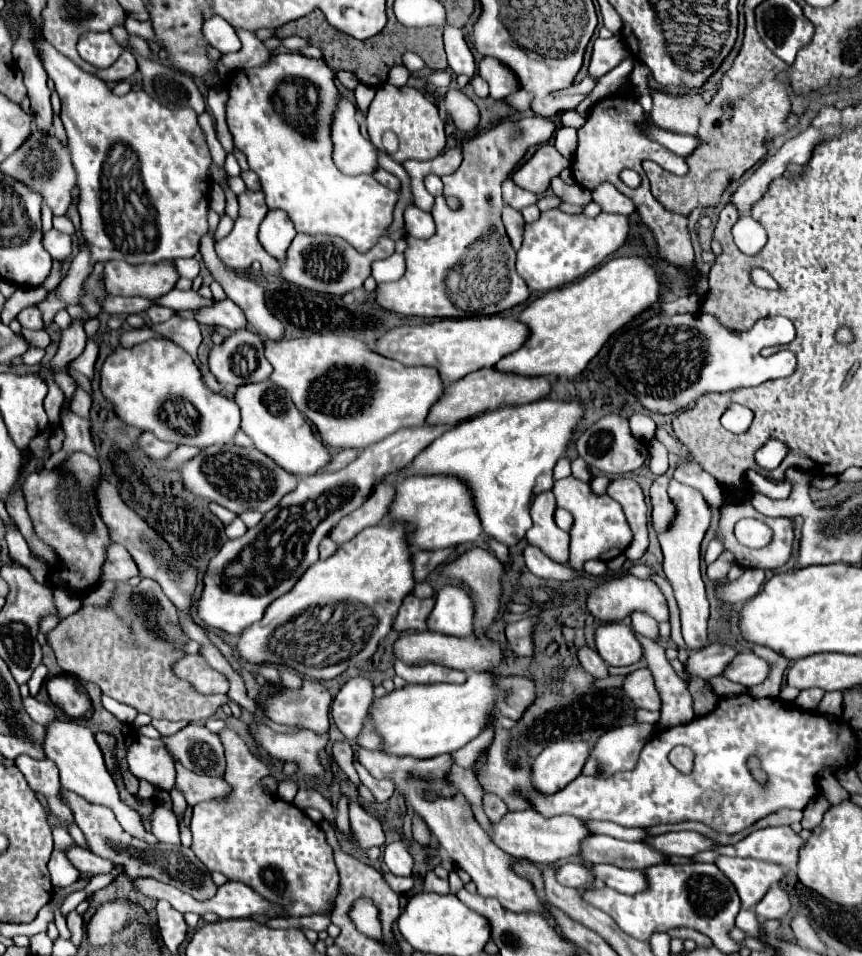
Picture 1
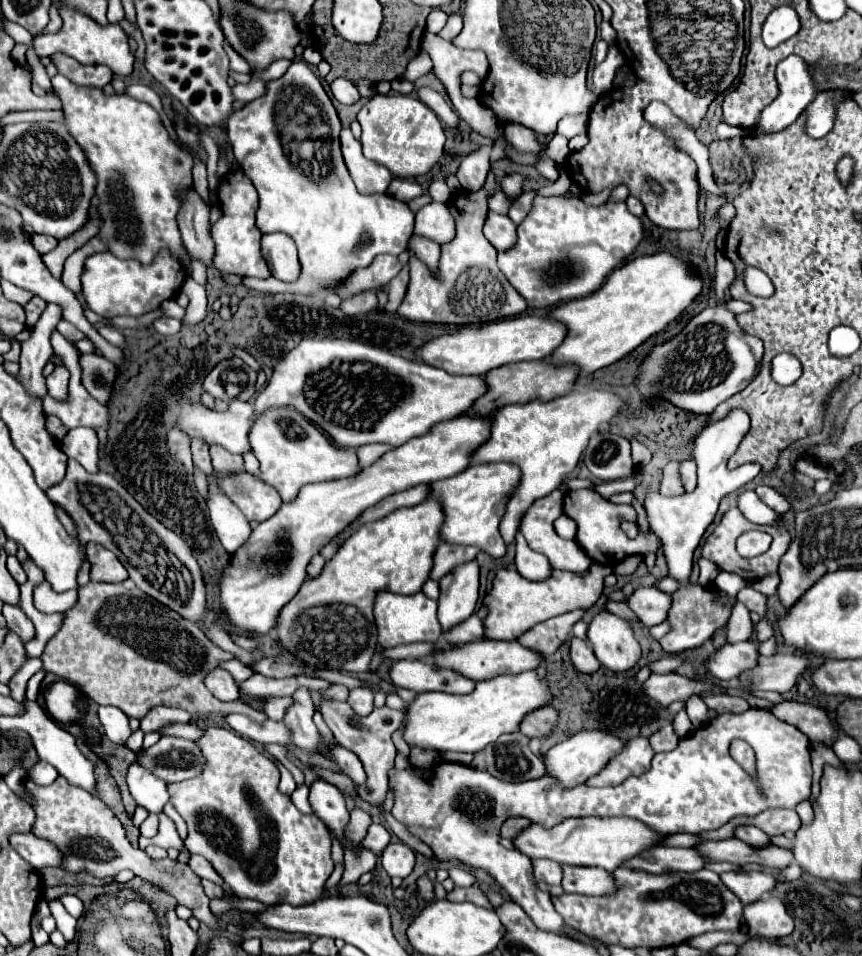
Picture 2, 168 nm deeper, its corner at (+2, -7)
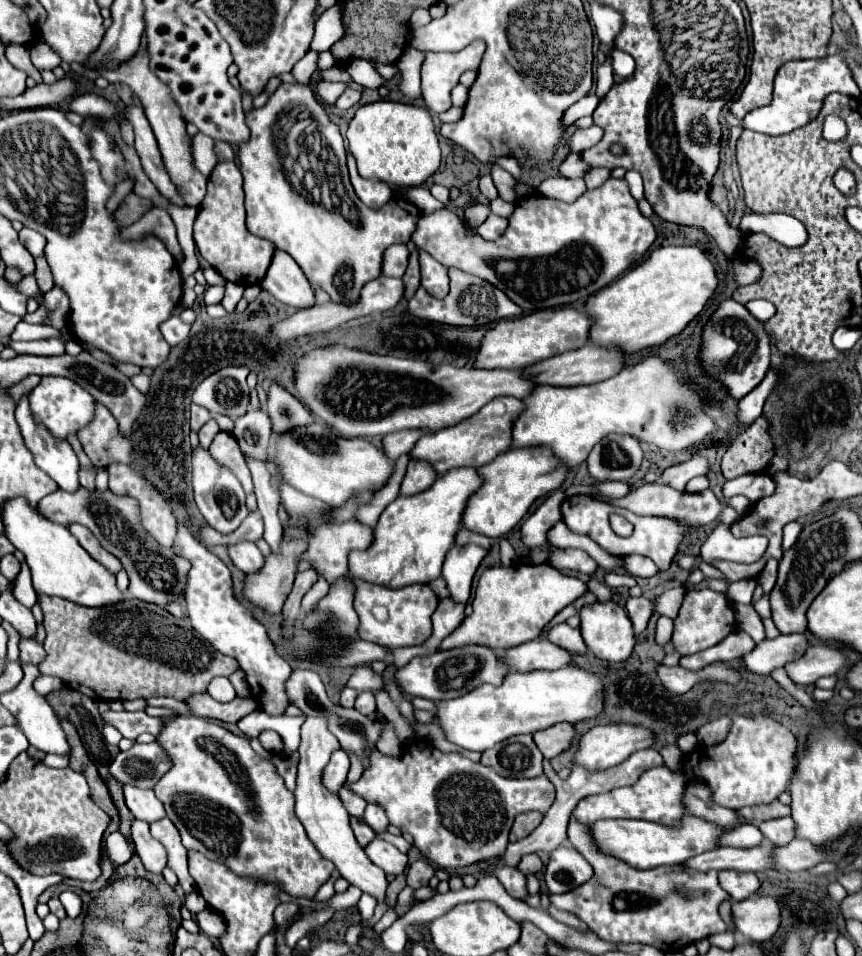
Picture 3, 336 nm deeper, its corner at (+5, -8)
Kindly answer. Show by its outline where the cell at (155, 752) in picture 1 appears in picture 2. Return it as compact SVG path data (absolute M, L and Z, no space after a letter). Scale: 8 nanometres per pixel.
M140 760L132 762L126 774L128 788L138 806L144 806L150 814L162 812L164 804L170 800L168 782L156 778L150 770L146 770Z

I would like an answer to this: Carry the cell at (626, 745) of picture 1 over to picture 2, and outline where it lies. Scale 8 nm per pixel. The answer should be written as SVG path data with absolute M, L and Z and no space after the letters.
M632 738L626 742L624 750L614 756L600 774L588 778L588 786L616 786L630 776L640 776L648 770L654 750L648 738Z

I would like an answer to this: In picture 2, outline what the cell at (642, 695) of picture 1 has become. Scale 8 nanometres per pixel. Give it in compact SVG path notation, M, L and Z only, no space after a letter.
M676 672L670 674L650 674L650 678L642 684L642 690L648 698L658 702L660 706L668 706L672 702L684 702L692 694L700 694L704 690L702 680L690 680Z

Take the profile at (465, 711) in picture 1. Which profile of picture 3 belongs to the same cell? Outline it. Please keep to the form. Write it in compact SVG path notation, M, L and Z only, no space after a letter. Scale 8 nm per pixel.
M565 667L557 671L529 671L529 673L519 673L511 671L505 681L495 687L495 685L481 685L475 691L469 691L469 695L451 699L451 701L441 701L437 703L437 721L443 727L445 735L449 741L455 745L469 749L469 751L487 751L495 747L495 743L505 741L513 735L521 733L537 733L541 729L547 729L555 723L579 723L583 719L593 719L603 711L603 679L591 671L585 671L581 667Z

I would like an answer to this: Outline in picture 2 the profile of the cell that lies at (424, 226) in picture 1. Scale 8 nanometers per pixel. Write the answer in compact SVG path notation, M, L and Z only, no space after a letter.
M412 236L410 238L410 250L428 264L428 268L432 268L432 272L436 272L438 268L438 260L440 260L440 244L426 238L426 236Z

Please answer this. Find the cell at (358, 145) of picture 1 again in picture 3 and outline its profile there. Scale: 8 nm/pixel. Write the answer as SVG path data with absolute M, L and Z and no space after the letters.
M347 155L347 167L349 167L349 177L351 185L357 193L357 197L371 209L381 209L391 197L393 191L387 183L377 183L375 179L361 179L357 175L357 165L353 163L353 155Z

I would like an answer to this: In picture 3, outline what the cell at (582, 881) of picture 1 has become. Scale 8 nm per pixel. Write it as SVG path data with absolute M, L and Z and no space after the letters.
M531 853L531 855L525 855L525 857L519 861L517 869L519 869L521 873L525 873L525 875L529 875L529 873L541 873L541 871L543 871L543 863L541 863L541 859L539 859L535 853Z

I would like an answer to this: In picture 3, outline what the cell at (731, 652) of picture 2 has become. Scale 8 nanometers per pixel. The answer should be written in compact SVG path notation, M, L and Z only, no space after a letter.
M791 633L791 635L779 635L775 639L767 639L757 643L757 647L745 655L741 661L747 669L751 669L757 675L769 675L771 671L785 667L799 657L805 655L809 649L809 641L805 633Z

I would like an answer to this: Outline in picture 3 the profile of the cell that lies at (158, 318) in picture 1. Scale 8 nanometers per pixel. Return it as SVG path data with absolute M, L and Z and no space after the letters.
M179 315L167 319L167 321L161 325L161 333L163 333L165 341L167 341L171 347L175 347L177 343L181 343L181 341L189 335L189 329L191 329L191 327L189 327L187 323L183 323Z

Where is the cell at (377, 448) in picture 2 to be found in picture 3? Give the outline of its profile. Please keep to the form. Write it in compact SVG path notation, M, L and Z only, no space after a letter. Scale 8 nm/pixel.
M409 429L409 431L395 431L395 433L389 433L387 437L383 437L383 449L385 453L389 455L391 461L395 461L399 455L405 455L409 453L415 443L423 437L423 435L429 435L431 431L429 429Z

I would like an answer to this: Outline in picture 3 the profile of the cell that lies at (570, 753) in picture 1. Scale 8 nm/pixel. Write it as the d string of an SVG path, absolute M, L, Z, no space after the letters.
M597 725L583 735L575 763L587 769L609 769L623 763L631 753L655 745L655 733L641 725Z

